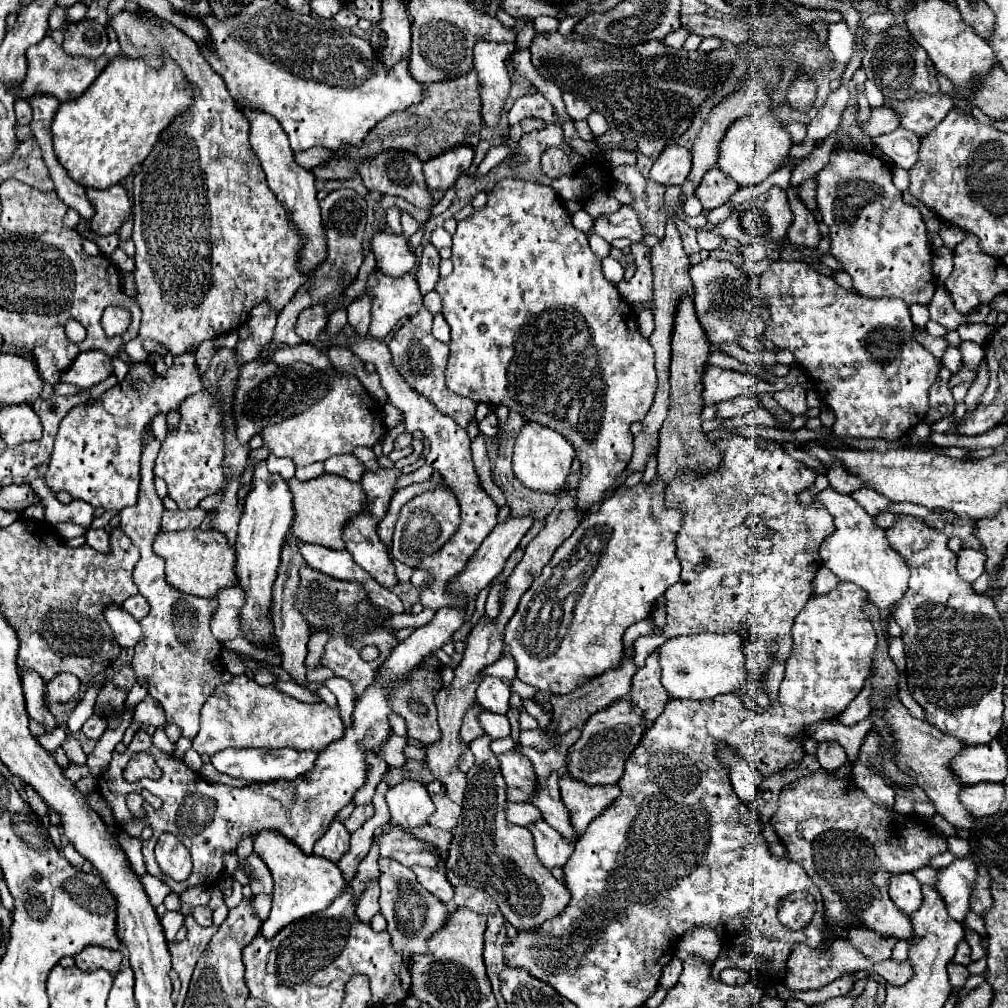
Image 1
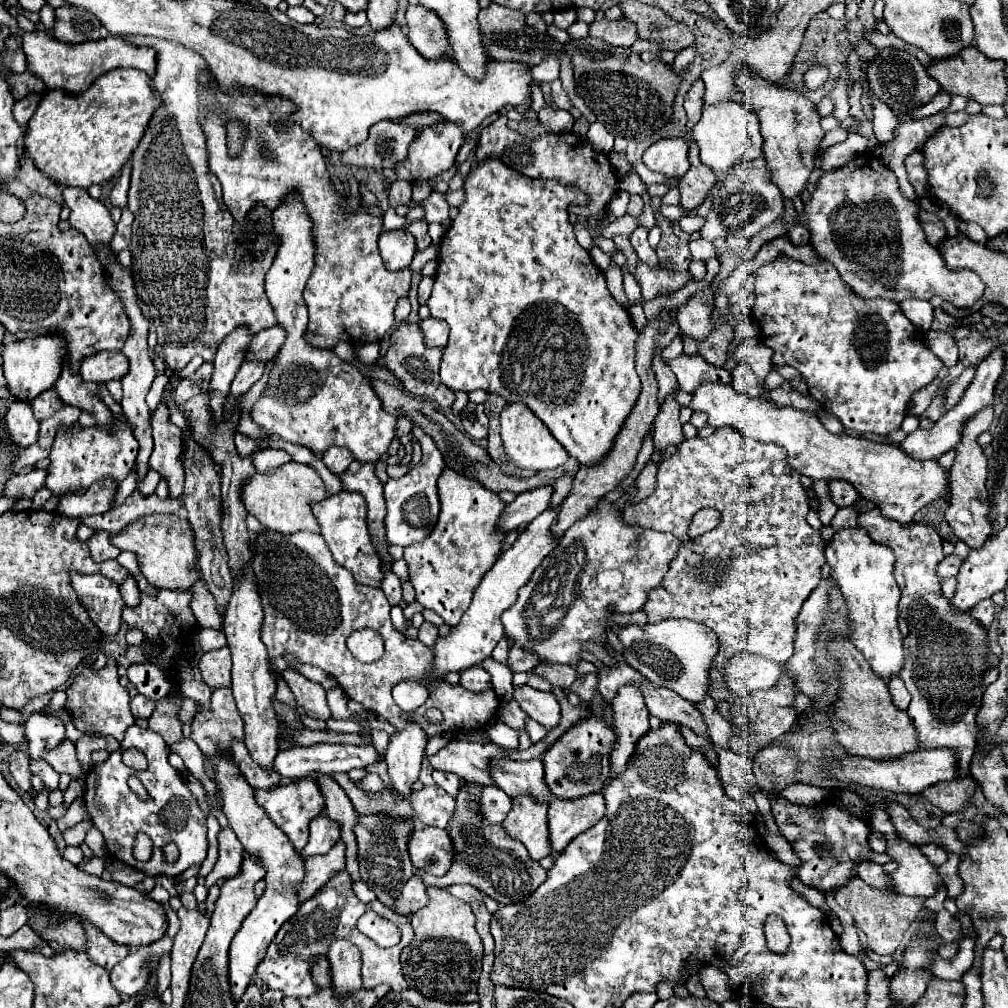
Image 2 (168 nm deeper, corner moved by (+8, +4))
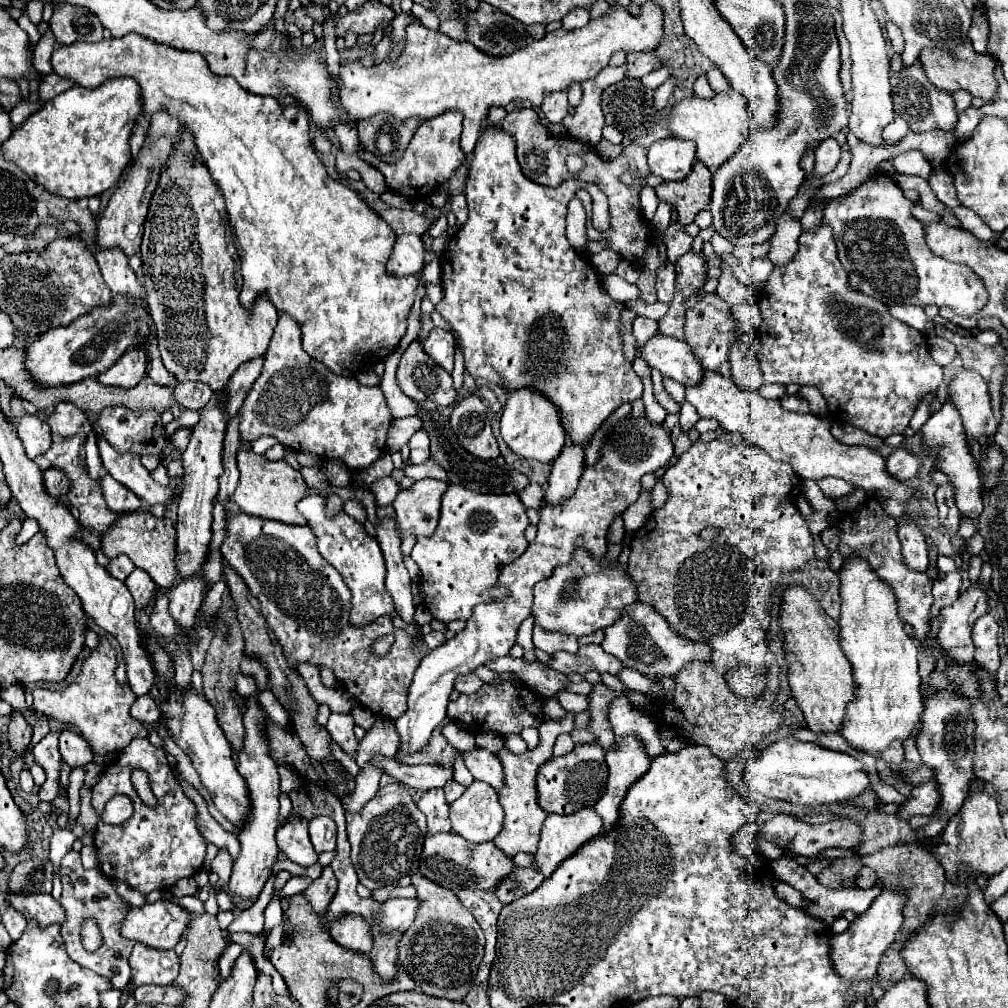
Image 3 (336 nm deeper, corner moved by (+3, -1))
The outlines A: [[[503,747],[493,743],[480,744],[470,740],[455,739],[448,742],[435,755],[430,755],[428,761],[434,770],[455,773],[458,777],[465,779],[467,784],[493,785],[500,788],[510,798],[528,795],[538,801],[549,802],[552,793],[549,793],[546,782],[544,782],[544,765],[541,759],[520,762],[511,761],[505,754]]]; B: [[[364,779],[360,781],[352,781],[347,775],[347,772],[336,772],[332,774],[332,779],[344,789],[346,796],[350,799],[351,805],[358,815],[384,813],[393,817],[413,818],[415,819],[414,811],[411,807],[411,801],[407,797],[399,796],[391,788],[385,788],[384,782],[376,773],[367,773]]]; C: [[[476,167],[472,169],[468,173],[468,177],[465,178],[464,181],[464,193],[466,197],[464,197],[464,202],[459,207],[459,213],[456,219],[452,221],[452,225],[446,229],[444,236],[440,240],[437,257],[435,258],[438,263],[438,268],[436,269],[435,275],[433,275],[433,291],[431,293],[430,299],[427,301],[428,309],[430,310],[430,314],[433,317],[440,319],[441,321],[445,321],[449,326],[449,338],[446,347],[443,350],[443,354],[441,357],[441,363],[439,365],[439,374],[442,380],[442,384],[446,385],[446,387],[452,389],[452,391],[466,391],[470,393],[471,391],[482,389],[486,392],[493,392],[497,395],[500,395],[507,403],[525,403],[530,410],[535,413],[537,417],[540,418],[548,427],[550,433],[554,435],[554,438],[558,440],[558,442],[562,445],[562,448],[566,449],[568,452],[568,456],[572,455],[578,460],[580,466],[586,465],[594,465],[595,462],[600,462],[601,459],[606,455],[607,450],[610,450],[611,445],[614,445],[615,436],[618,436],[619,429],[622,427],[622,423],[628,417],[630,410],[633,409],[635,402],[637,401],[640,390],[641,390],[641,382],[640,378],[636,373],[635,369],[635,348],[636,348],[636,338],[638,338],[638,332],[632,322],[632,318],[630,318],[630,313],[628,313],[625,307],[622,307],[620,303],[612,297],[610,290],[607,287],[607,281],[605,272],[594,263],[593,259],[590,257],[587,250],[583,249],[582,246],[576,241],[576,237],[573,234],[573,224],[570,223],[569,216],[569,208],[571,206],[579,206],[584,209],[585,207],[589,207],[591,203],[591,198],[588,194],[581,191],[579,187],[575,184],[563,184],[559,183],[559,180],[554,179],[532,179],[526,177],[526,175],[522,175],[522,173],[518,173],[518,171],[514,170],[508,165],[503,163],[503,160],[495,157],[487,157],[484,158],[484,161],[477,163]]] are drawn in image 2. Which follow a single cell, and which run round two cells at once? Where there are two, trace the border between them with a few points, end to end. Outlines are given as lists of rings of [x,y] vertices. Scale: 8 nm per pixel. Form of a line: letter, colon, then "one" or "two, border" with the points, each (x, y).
A: two, border (506, 758), (494, 757), (488, 763), (486, 771), (495, 785)
B: two, border (359, 781), (358, 784), (361, 787), (371, 791), (385, 788)
C: one

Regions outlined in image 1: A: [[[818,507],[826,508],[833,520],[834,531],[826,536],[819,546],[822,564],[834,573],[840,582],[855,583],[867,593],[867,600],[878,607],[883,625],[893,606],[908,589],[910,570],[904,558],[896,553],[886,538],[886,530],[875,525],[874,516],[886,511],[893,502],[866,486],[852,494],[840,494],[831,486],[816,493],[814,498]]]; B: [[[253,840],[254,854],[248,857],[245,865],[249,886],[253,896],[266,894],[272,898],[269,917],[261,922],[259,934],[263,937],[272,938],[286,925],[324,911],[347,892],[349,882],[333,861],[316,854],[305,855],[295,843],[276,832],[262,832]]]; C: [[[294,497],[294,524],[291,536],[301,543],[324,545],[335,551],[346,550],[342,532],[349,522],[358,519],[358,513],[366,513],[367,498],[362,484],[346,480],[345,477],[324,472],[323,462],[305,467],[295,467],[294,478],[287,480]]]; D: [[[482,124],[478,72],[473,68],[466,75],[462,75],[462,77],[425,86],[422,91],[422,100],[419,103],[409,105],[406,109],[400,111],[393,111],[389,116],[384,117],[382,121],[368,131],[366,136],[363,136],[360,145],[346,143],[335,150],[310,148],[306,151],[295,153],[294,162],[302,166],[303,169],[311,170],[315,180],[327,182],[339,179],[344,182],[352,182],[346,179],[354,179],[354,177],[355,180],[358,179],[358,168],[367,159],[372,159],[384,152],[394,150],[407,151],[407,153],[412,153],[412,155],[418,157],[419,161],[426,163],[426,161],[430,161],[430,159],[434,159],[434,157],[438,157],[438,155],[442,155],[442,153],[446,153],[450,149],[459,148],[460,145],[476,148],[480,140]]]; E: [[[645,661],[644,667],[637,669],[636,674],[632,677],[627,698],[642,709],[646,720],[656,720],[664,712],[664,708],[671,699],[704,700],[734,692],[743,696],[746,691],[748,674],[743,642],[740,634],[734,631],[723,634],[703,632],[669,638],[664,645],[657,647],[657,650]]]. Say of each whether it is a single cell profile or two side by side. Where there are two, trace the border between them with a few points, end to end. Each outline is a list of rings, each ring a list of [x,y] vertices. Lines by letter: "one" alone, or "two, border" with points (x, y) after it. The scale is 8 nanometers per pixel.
A: two, border (852, 494), (851, 496), (873, 516)
B: two, border (254, 854), (261, 859), (270, 872), (273, 880), (272, 896)
C: two, border (324, 474), (322, 473), (312, 480), (301, 481), (294, 479)
D: two, border (333, 150), (327, 160), (314, 165), (310, 169)
E: two, border (657, 650), (661, 685), (671, 698)

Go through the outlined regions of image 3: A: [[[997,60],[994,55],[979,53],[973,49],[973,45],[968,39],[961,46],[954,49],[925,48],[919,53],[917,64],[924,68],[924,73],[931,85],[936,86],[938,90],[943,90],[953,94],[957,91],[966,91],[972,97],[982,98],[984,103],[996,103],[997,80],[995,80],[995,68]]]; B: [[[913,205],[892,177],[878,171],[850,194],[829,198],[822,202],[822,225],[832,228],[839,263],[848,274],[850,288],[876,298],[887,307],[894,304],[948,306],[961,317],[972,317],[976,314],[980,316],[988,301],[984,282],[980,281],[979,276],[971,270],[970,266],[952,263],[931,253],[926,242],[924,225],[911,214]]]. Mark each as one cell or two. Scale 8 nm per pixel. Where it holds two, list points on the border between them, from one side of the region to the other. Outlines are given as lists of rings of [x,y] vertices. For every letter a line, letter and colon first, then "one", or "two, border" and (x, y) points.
A: one
B: one

